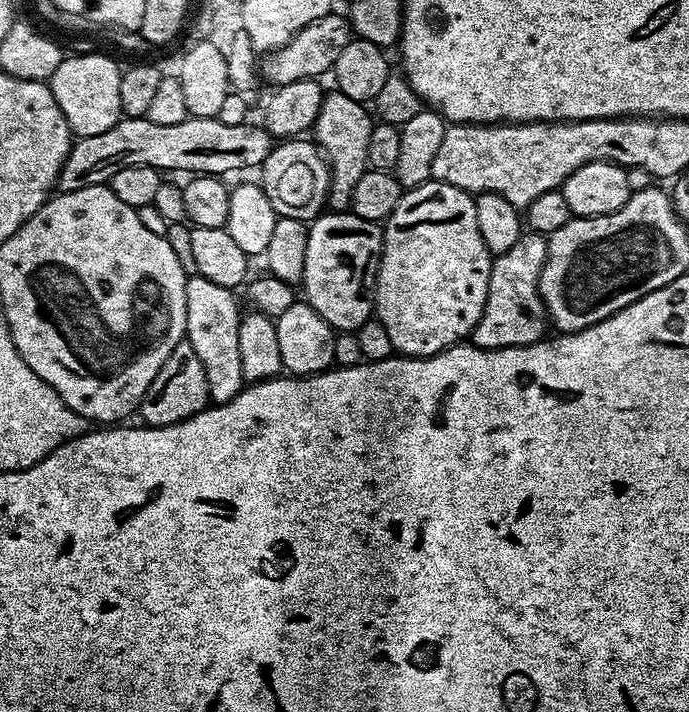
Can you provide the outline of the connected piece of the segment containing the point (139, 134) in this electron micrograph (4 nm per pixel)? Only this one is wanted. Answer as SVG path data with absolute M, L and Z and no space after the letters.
M143 116L122 118L102 134L81 136L75 141L56 180L61 192L82 190L86 186L108 184L126 166L150 166L161 173L188 172L223 177L239 168L259 169L274 147L274 138L259 123L226 126L215 116L189 116L171 126L161 126Z

